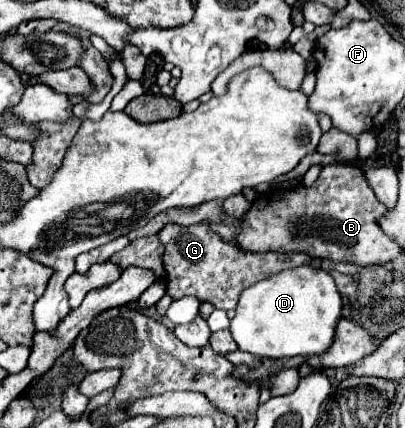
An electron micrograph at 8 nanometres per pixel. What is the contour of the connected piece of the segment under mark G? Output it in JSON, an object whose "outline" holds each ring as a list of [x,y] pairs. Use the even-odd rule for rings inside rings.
{"outline":[[[167,223],[159,231],[159,241],[165,245],[163,267],[165,267],[165,289],[173,299],[193,295],[199,301],[213,303],[217,309],[235,309],[239,295],[249,285],[279,273],[283,269],[307,265],[311,261],[305,253],[249,253],[237,245],[225,245],[223,239],[205,223],[183,227]]]}

